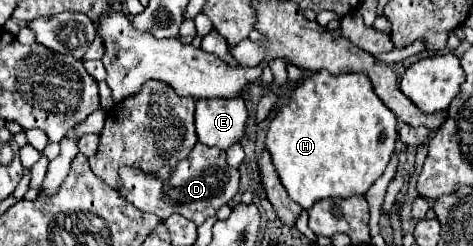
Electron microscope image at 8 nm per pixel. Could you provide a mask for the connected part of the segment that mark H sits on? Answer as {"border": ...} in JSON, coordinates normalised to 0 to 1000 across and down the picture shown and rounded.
{"border":[[[666,293],[658,309],[649,309],[628,358],[624,358],[624,382],[615,398],[611,423],[594,431],[594,447],[586,455],[586,472],[577,480],[573,512],[569,512],[569,537],[564,537],[564,610],[577,642],[577,667],[581,667],[581,691],[590,699],[590,724],[594,724],[594,748],[607,764],[611,780],[611,805],[624,813],[628,829],[636,829],[645,854],[653,854],[666,821],[674,813],[687,813],[687,805],[742,805],[742,797],[767,797],[776,789],[776,772],[789,756],[789,740],[797,724],[810,715],[818,667],[822,667],[822,642],[827,626],[835,618],[835,585],[839,585],[839,480],[835,463],[797,398],[797,382],[789,374],[784,358],[784,333],[772,301],[725,301],[725,309],[700,309],[696,293]]]}

